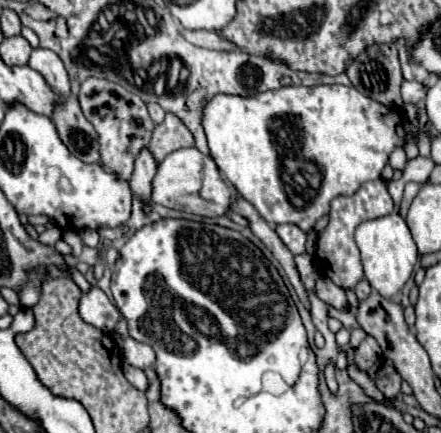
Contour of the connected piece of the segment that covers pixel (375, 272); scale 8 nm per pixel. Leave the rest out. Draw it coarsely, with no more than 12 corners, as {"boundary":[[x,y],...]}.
{"boundary":[[399,214],[361,222],[365,278],[397,296],[419,256]]}

